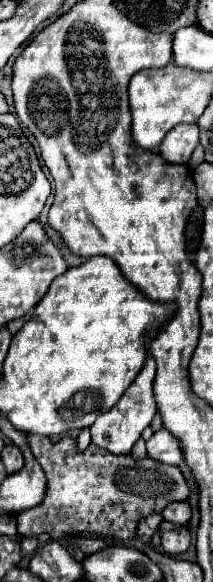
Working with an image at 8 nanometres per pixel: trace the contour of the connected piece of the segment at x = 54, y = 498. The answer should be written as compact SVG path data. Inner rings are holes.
M28 435L28 445L46 475L46 495L40 505L16 515L16 527L22 537L38 537L40 533L48 533L52 539L60 539L62 535L90 533L90 535L102 535L114 541L130 541L136 535L136 525L140 523L140 519L152 513L160 513L172 501L188 499L188 485L180 469L162 465L150 457L144 457L144 459L132 459L130 455L118 457L94 445L78 453L76 441L72 437L64 437L58 443L52 443L48 437Z

